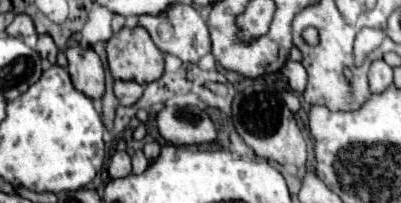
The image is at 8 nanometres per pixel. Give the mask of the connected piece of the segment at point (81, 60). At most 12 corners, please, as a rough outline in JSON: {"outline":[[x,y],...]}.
{"outline":[[91,48],[65,56],[73,86],[91,100],[105,94],[105,74]]}

